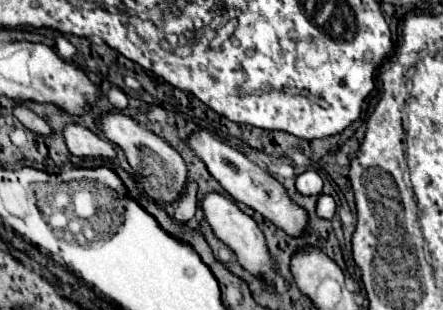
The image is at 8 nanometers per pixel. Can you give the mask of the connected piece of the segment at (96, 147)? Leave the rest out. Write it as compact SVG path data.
M67 123L63 127L63 139L69 151L77 157L115 157L115 151L109 141L103 141L93 131L77 123Z

